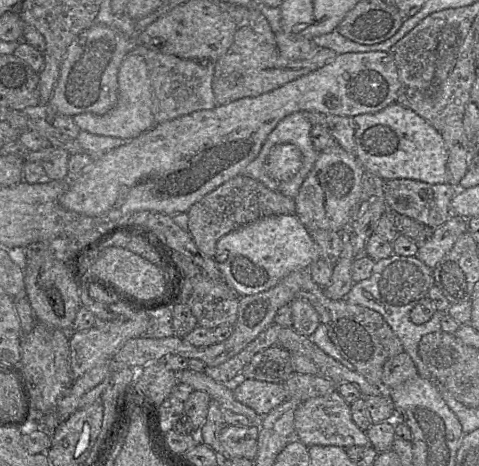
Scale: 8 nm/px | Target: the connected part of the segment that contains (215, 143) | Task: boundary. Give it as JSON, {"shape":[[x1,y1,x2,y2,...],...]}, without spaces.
{"shape":[[348,52,323,67,301,76,277,89,256,97,245,97,213,109,195,111,159,124,126,144,94,156,93,162,77,176,69,176,69,187,59,198,67,210,87,216,117,221,142,210,166,215,187,212,206,194,224,182,243,174,244,169,259,155,271,131,287,115,295,112,319,112,354,117,375,113,397,102,400,80,397,66,389,52]]}

